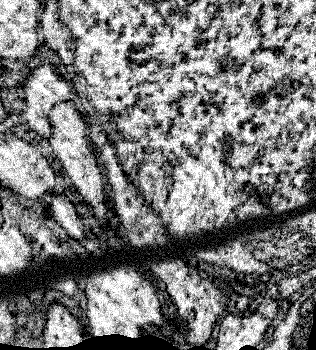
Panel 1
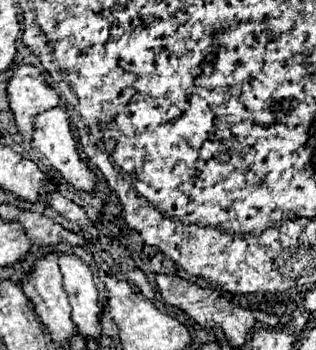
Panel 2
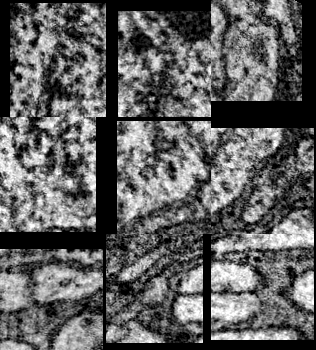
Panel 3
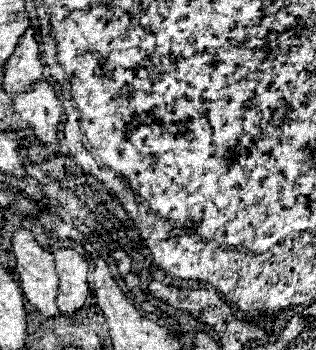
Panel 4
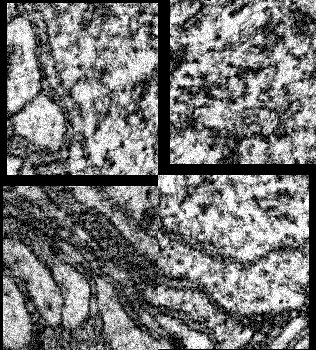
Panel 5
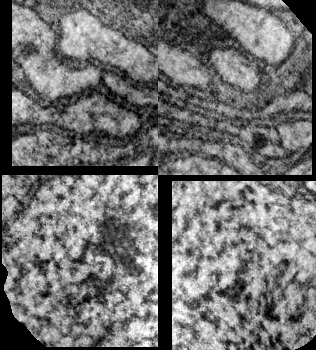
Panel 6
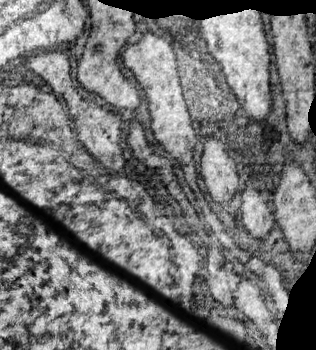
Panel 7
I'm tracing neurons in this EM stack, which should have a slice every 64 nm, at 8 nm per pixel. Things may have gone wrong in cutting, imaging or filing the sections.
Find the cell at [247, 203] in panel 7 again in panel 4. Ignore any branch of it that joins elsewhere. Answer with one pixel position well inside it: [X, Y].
[37, 269]

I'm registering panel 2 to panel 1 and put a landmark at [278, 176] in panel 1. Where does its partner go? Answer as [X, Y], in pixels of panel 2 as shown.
[276, 154]

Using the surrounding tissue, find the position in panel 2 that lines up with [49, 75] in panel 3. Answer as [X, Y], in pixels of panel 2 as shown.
[219, 32]

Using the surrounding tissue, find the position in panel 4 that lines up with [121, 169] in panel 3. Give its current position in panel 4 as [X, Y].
[159, 145]

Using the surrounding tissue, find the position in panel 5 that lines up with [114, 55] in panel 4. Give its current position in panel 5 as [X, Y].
[113, 67]

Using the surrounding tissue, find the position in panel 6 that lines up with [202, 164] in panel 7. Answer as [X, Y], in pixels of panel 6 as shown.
[177, 82]

